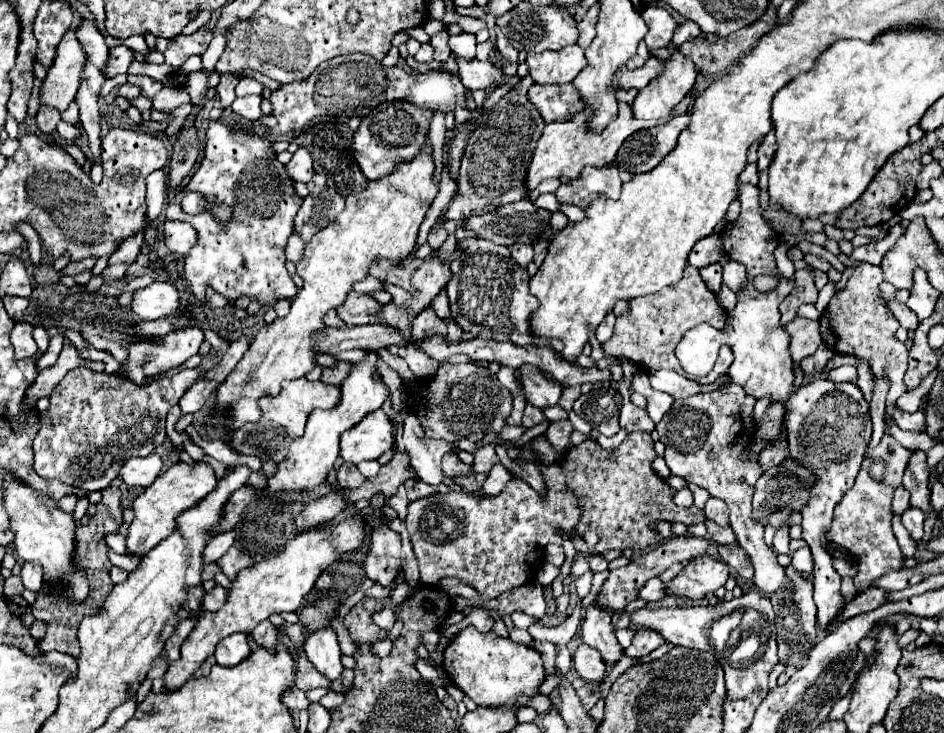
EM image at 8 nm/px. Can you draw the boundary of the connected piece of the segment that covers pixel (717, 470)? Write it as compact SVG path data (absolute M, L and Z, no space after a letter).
M730 382L730 384L726 384L726 386L722 386L714 392L696 394L696 396L690 396L690 398L684 398L684 400L676 400L674 406L670 408L670 412L656 426L656 430L660 434L660 440L666 444L664 458L666 458L666 464L670 468L670 472L684 478L686 482L698 484L700 488L708 490L710 496L720 498L728 504L728 508L730 508L730 526L738 536L738 544L746 550L746 554L750 556L750 560L754 564L754 570L756 570L754 584L760 592L772 594L776 590L790 588L790 578L786 576L786 568L778 564L774 552L766 546L766 542L762 538L764 526L752 520L752 502L750 500L752 500L752 494L754 494L754 484L760 478L762 470L760 470L756 460L742 462L740 454L750 444L750 440L754 438L754 418L752 418L754 402L756 402L754 396L748 396L746 392L742 392L742 388L738 388L738 384Z

